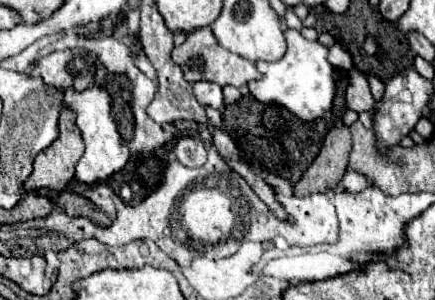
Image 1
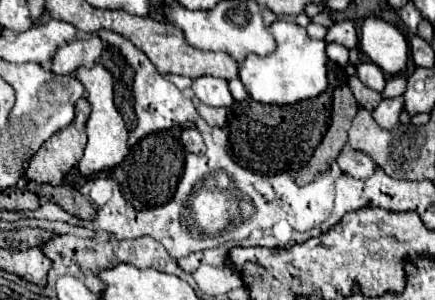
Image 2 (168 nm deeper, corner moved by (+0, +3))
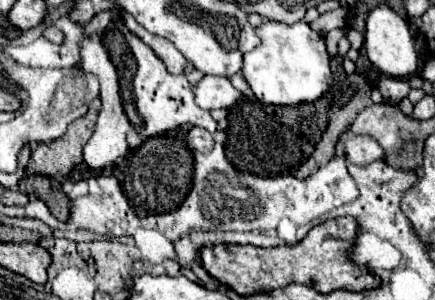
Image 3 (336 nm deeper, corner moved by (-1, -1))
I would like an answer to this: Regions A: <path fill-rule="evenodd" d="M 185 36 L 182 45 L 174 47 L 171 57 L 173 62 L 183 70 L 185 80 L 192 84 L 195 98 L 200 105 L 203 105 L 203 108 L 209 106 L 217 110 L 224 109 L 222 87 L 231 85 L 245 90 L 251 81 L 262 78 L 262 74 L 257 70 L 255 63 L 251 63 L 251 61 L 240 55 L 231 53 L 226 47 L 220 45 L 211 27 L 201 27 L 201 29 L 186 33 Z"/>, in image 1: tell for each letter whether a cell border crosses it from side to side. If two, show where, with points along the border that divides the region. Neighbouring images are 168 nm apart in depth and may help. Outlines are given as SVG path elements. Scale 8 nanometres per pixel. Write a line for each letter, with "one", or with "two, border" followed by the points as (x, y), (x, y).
A: two, border (192, 84), (198, 80), (206, 80), (218, 84), (221, 88)

